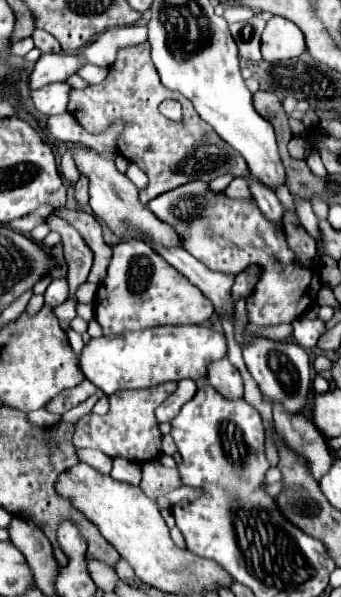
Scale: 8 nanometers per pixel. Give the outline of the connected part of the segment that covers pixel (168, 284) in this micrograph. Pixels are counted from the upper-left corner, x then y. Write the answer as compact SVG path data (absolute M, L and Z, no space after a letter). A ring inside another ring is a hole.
M119 241L113 247L107 277L99 285L95 297L95 319L101 325L103 335L123 335L127 331L143 331L161 325L201 325L213 313L213 303L143 241Z

